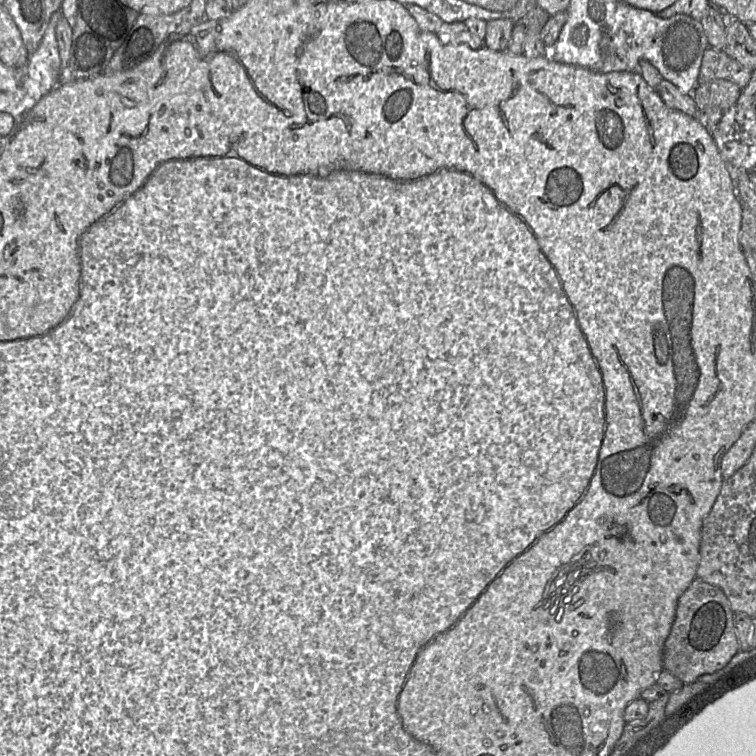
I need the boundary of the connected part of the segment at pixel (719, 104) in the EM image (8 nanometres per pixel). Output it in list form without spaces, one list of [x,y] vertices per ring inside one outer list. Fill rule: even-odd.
[[[715,79],[697,85],[693,100],[700,115],[707,112],[719,112],[736,104],[741,89],[733,82]]]

